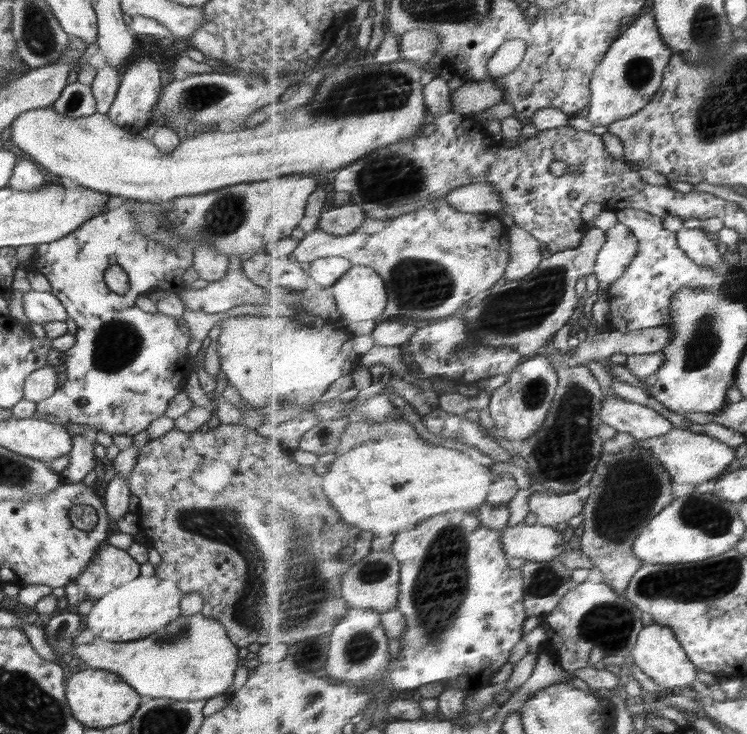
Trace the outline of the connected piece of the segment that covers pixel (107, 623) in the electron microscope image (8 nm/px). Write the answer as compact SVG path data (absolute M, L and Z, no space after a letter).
M139 575L96 599L89 615L86 615L85 623L87 629L95 636L102 637L102 640L124 643L144 639L181 615L179 604L184 595L174 581L156 575Z

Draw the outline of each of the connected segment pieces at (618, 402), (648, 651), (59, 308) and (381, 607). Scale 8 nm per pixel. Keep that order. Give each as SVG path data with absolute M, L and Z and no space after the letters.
M618 396L605 399L601 417L604 423L618 428L621 433L630 433L642 441L664 436L675 429L658 410Z
M654 622L646 625L639 636L640 640L634 650L632 658L646 675L660 686L672 691L676 687L690 687L696 680L698 666L690 659L675 630L668 625Z
M29 290L24 293L24 313L30 323L44 324L52 321L67 321L69 317L60 300L51 292Z
M389 550L372 551L364 560L355 564L348 574L343 576L343 597L354 608L372 608L378 612L390 612L399 608L401 602L402 563Z

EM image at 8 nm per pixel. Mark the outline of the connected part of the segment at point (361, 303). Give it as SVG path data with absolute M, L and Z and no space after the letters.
M353 266L333 287L341 322L378 320L390 304L386 279L373 266Z

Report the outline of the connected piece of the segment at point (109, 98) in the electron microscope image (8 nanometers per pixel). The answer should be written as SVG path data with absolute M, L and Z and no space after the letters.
M108 64L97 69L89 86L96 101L97 112L107 113L114 102L121 81L121 70Z

